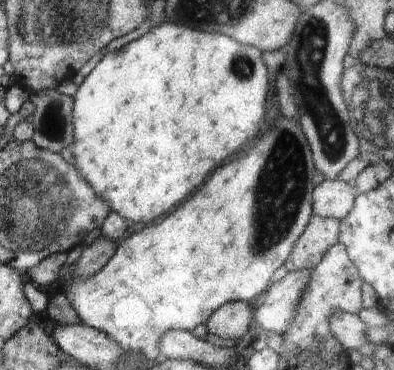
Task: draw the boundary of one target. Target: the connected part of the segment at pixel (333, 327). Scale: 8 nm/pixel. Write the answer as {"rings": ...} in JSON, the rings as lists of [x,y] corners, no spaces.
{"rings":[[[335,312],[329,318],[330,332],[347,352],[367,343],[367,326],[355,313]]]}

